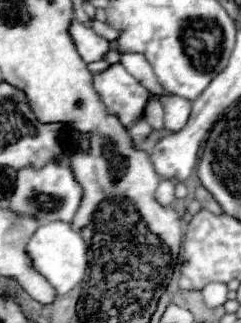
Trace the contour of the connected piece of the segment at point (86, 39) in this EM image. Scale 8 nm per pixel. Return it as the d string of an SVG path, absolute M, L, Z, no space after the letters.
M76 18L72 20L72 26L68 28L68 32L72 34L74 46L78 50L78 54L82 56L84 62L94 62L100 60L104 56L104 52L110 48L110 42L104 40L102 36L98 36L94 32L94 28L84 26L82 22L78 22Z

